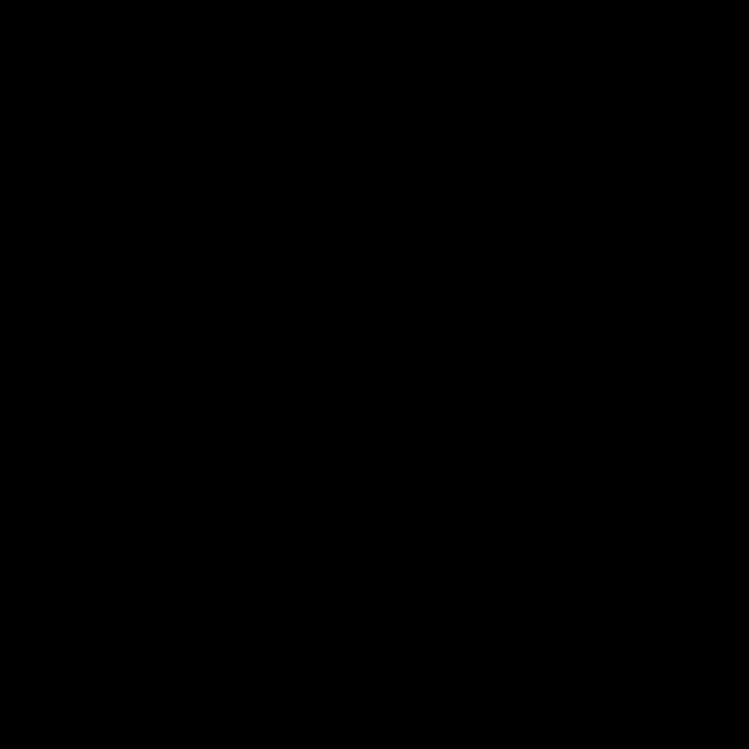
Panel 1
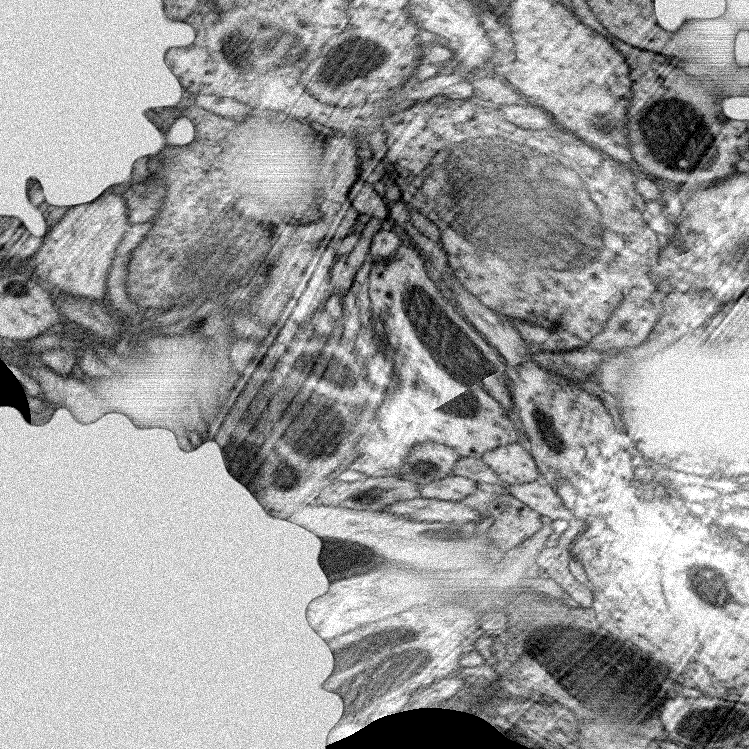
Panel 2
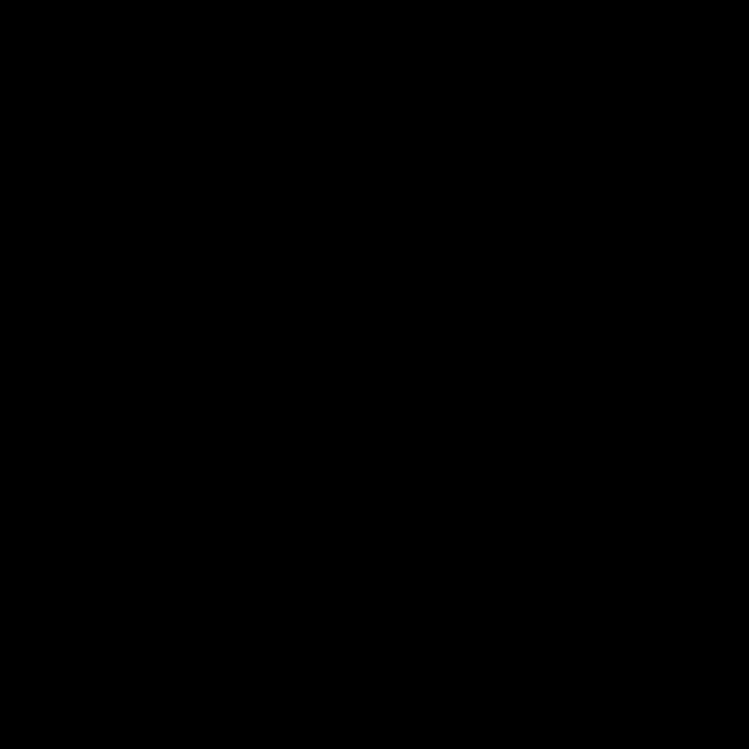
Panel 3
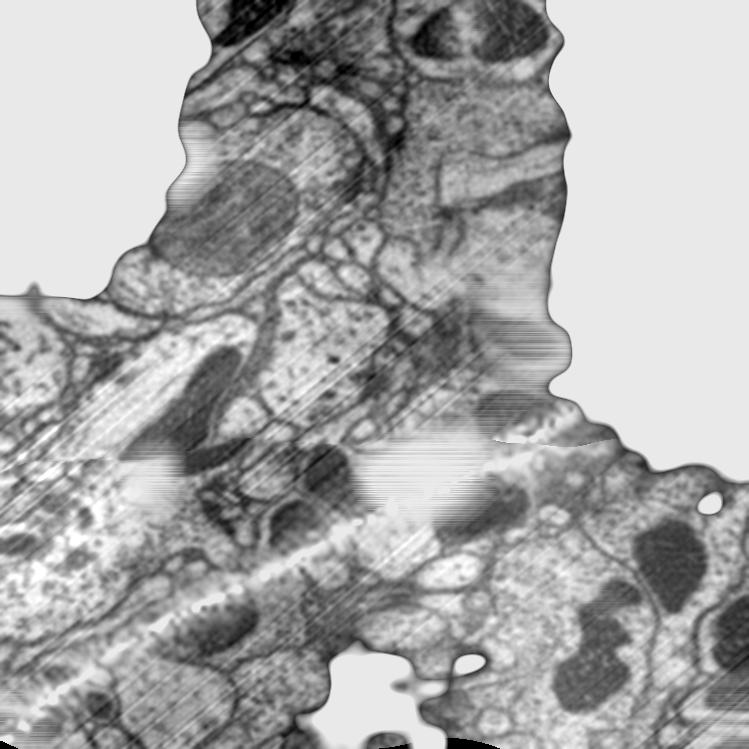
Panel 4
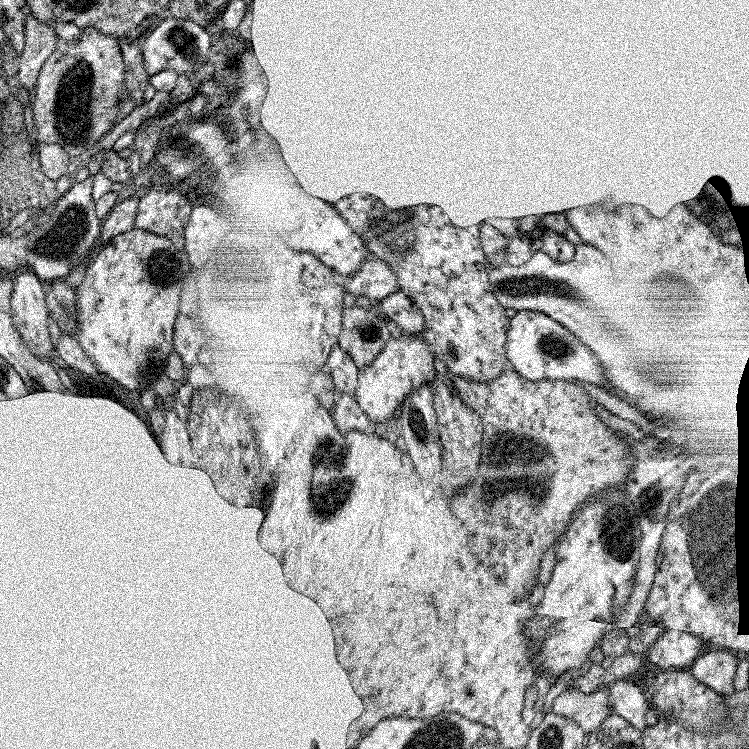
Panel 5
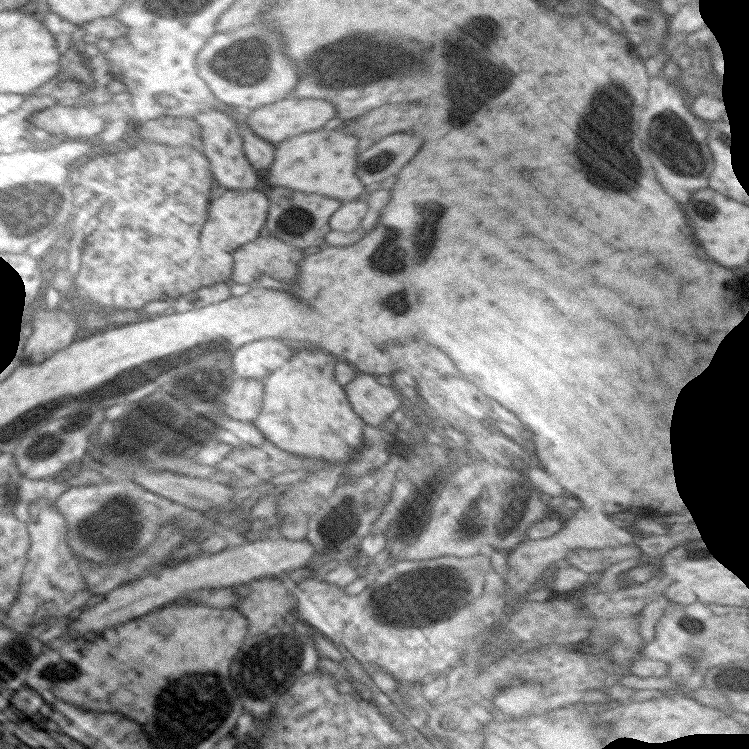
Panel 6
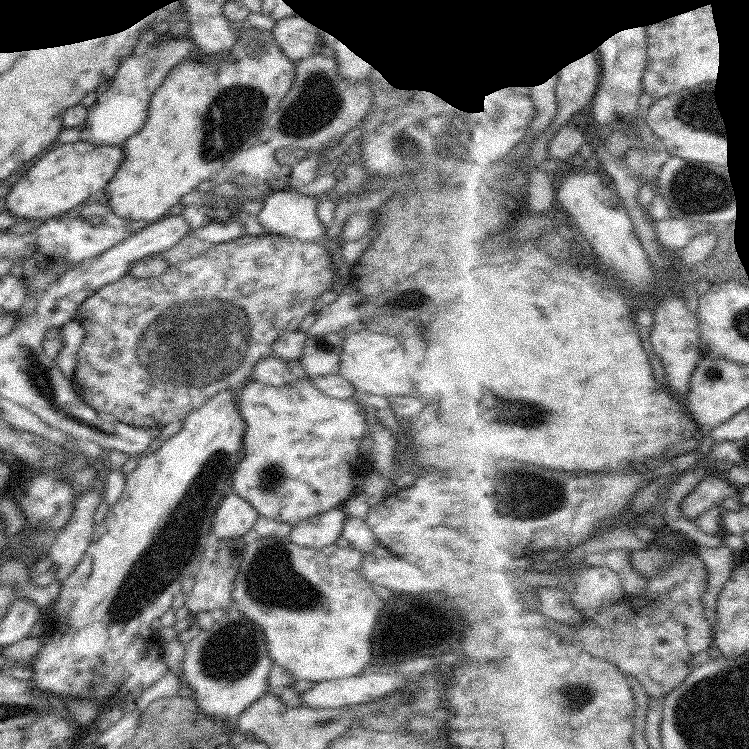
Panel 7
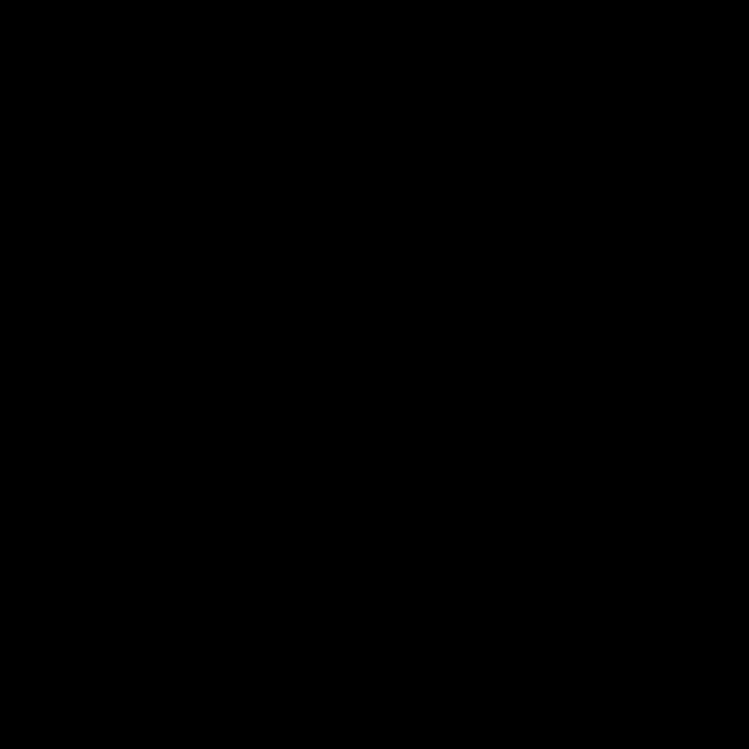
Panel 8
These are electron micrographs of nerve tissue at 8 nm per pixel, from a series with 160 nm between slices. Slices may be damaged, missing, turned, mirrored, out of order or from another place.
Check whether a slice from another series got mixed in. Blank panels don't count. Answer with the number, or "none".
none

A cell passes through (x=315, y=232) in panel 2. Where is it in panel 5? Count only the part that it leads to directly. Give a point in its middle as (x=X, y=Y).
(x=544, y=351)

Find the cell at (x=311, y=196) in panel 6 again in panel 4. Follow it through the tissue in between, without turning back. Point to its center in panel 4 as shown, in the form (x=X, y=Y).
(x=363, y=238)

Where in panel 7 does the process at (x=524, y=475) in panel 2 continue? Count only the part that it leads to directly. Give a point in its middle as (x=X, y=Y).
(x=233, y=518)

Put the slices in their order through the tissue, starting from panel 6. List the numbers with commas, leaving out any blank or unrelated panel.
6, 5, 7, 4, 2

